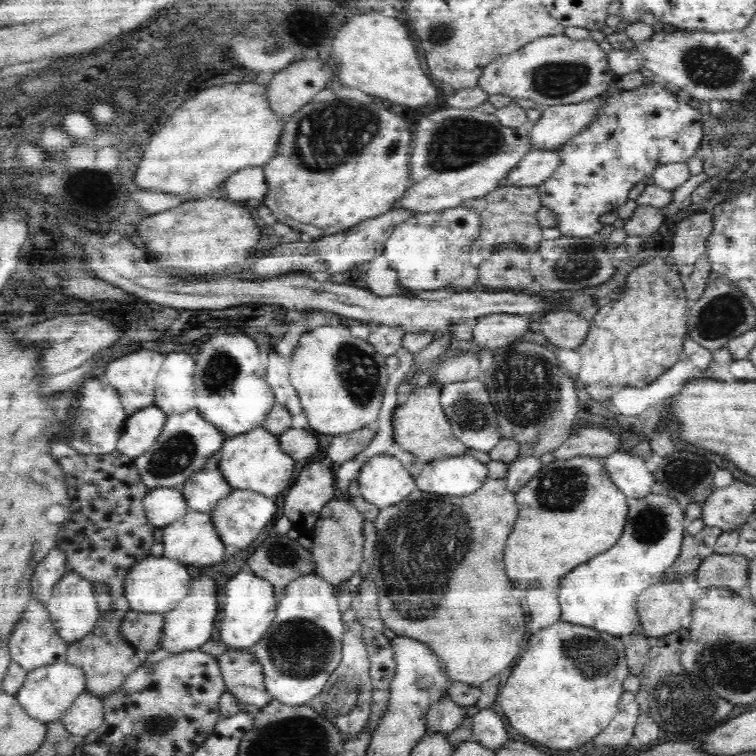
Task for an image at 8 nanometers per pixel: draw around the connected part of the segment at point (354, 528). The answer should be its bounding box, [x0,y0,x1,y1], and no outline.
[311,496,364,586]

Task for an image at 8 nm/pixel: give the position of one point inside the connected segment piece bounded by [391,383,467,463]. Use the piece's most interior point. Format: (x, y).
(420, 426)

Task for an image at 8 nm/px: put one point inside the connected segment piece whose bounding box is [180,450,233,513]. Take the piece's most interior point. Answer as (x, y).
(202, 491)

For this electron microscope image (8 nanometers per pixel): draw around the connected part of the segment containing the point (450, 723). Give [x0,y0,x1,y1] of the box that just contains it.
[424,695,467,733]

